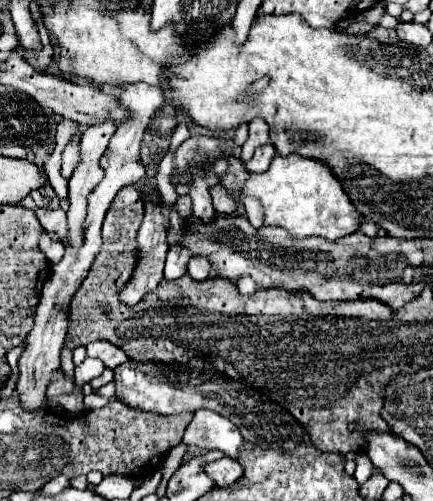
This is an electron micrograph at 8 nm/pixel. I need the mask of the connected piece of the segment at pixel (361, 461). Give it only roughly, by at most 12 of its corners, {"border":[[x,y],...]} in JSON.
{"border":[[358,453],[353,477],[362,485],[372,475],[373,464],[366,453]]}

